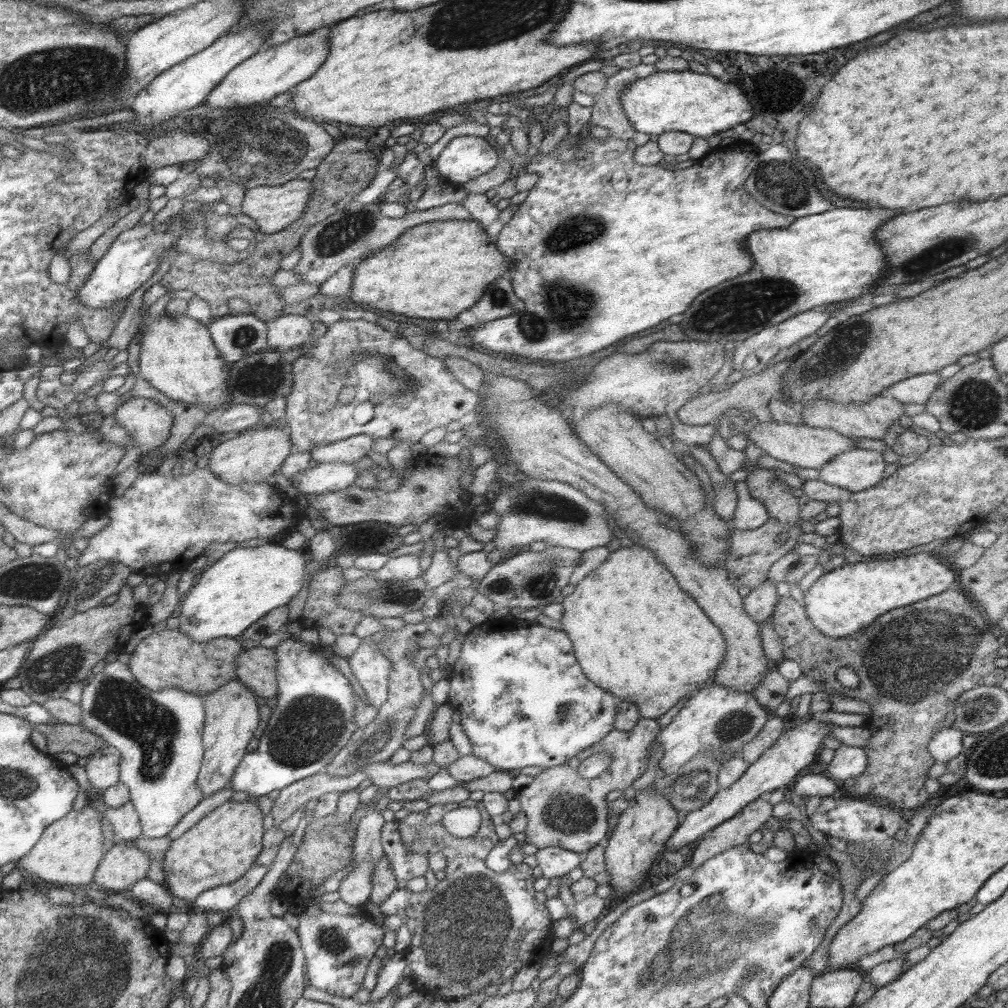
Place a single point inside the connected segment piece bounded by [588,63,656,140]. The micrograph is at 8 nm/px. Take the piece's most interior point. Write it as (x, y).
(607, 112)

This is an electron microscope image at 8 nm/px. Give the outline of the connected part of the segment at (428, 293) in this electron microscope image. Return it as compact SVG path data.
M443 220L422 222L403 232L379 252L366 256L355 264L353 282L347 301L367 304L377 310L403 314L407 318L423 318L423 320L455 320L462 310L473 306L481 296L484 286L491 284L503 272L509 271L511 261L497 251L496 238L486 235L485 229L477 221Z

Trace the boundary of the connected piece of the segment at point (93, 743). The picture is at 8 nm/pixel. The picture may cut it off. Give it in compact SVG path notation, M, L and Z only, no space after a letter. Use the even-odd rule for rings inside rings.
M47 724L31 725L31 728L45 737L46 754L57 755L60 752L70 752L77 757L87 758L96 749L107 747L103 738L83 730L79 724L57 724L55 727Z

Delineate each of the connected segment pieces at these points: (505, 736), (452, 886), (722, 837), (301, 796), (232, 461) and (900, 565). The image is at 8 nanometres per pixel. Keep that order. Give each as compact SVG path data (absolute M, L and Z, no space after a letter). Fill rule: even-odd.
M523 617L521 619L514 618L511 621L502 618L487 618L484 622L473 625L468 633L464 634L459 656L455 657L454 661L451 661L451 665L450 674L447 677L449 693L447 694L446 704L452 710L461 714L459 725L471 744L470 755L485 760L487 764L497 770L509 771L530 766L549 769L553 766L561 765L573 758L577 753L581 753L581 751L589 753L589 748L593 744L600 742L613 729L616 707L621 700L609 692L599 689L585 677L581 667L578 665L578 660L575 658L572 642L562 630L546 628L537 623L536 620L524 619Z
M466 799L459 803L438 803L420 812L408 812L405 818L397 821L397 831L401 835L401 845L408 848L414 854L433 856L441 854L445 857L445 877L440 880L429 892L425 890L416 894L407 894L407 910L405 904L401 908L401 920L406 922L410 932L410 945L405 950L404 957L406 965L411 970L409 978L413 986L424 996L431 999L457 998L481 992L486 986L493 983L502 983L504 980L512 979L513 976L528 963L540 962L548 953L551 938L551 923L548 910L535 901L535 890L533 889L534 878L531 875L532 868L527 864L511 864L506 871L495 872L485 867L484 858L495 844L498 843L494 832L494 826L482 801ZM459 807L473 807L480 814L480 828L475 835L468 838L456 838L448 834L442 826L442 818L446 812ZM513 949L518 957L505 969L501 968L501 960L504 954Z
M762 796L746 804L733 818L725 820L713 830L705 832L693 848L691 860L687 864L697 867L712 856L725 852L735 845L744 845L748 837L760 830L763 823L771 817L772 805Z
M322 770L311 776L306 776L279 790L268 815L277 825L286 820L295 810L304 808L304 804L311 799L317 799L325 792L355 789L365 778L366 774L360 771L347 776L329 776Z
M256 426L255 428L243 430L236 434L227 442L221 442L213 448L206 462L206 468L212 472L219 480L227 485L237 485L241 483L269 482L273 475L279 472L279 467L289 456L289 448L292 447L289 440L289 432L274 426Z
M919 552L913 555L893 557L890 560L876 559L868 562L844 562L830 571L824 572L809 588L802 592L802 603L812 625L825 636L839 638L863 629L873 618L880 617L888 610L907 606L914 602L939 594L957 580L958 574L943 564L935 552Z

